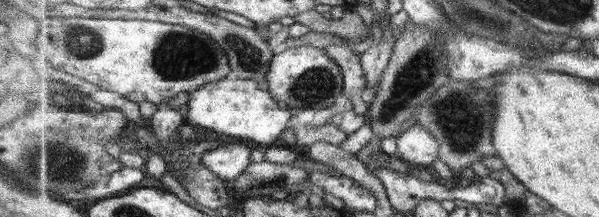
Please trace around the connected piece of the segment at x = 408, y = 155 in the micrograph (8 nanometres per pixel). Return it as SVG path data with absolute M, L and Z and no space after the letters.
M414 124L396 139L396 157L409 165L421 165L428 169L439 159L440 143L438 139L424 129L422 125Z

